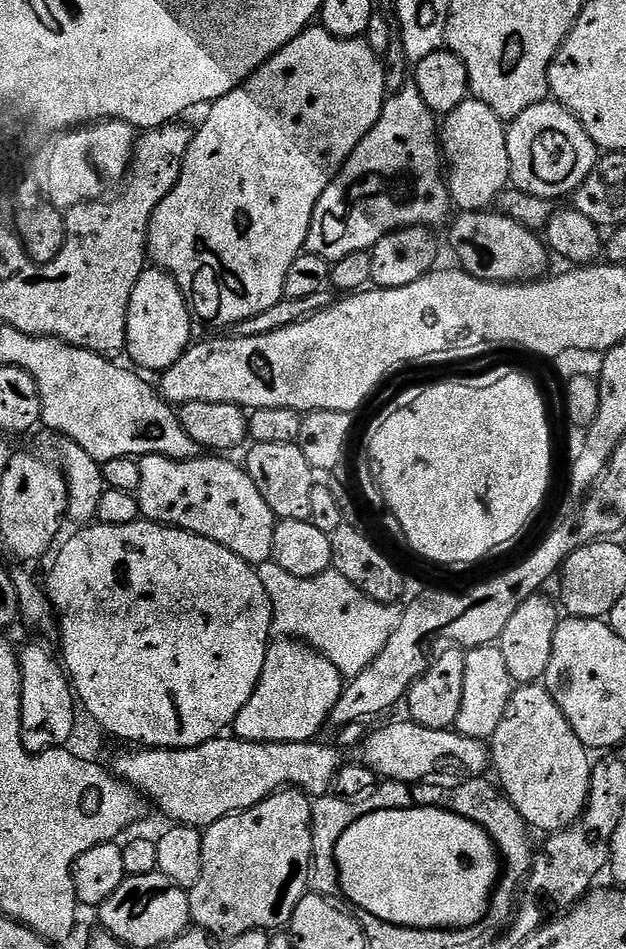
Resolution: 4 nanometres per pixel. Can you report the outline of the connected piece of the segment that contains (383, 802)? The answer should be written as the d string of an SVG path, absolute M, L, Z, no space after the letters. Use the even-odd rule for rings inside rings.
M384 780L377 783L376 787L363 798L341 799L332 794L325 794L312 804L312 869L308 875L308 887L315 895L325 896L330 901L335 901L341 895L340 875L338 866L334 863L338 838L358 818L379 808L411 808L413 807L412 788L397 780Z

